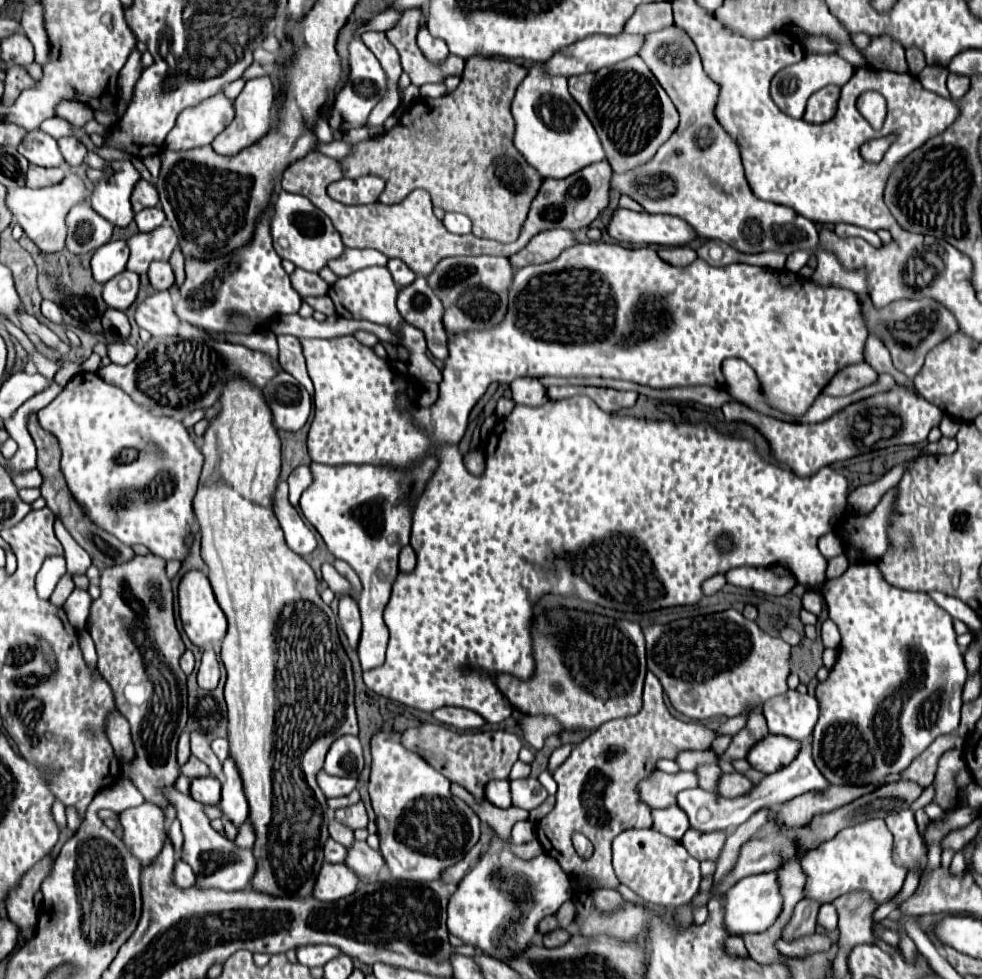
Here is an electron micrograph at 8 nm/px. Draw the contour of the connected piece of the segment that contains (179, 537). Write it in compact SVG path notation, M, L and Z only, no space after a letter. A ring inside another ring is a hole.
M79 372L79 374L69 382L69 386L65 386L63 392L61 392L49 406L45 406L43 410L37 412L37 416L39 416L41 426L43 426L45 430L49 430L51 434L57 436L57 440L59 440L59 444L61 444L61 450L63 450L61 470L63 470L63 474L65 474L67 486L69 486L71 494L75 496L75 500L85 508L87 516L89 516L97 526L105 528L109 534L113 534L115 538L119 538L119 540L121 540L123 544L127 544L127 546L131 546L131 544L143 544L143 546L147 546L153 554L161 556L163 560L185 560L185 556L187 556L187 542L185 542L185 538L191 534L191 524L193 524L193 520L195 520L192 500L193 496L195 496L195 490L197 490L197 480L199 480L199 474L201 474L201 466L203 466L203 454L201 454L201 450L195 446L195 442L191 440L187 428L185 428L181 422L177 422L177 420L173 420L173 418L167 418L167 416L157 418L157 416L149 414L149 412L143 410L139 404L135 404L121 388L117 388L117 386L113 386L113 384L107 384L107 382L101 380L97 374L91 374L91 372ZM125 450L135 450L135 452L137 452L137 458L135 458L135 460L123 460L123 452L125 452ZM153 480L155 480L155 496L147 496L145 492L149 490L149 486L151 486Z

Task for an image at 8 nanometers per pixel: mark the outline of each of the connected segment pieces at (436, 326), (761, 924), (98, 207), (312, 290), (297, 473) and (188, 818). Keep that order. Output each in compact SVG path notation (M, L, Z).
M415 278L397 294L397 308L403 320L425 334L427 348L435 358L447 354L447 332L443 328L443 308L425 278Z
M763 872L749 876L745 880L739 880L733 888L725 892L725 904L723 904L723 926L727 928L729 934L743 936L743 934L755 934L755 932L765 932L773 920L777 920L781 912L781 894L777 888L777 876L775 872Z
M129 160L110 161L108 169L110 177L95 184L95 190L91 194L91 206L111 224L123 228L135 216L129 196L141 176L139 172L135 172L135 167Z
M295 268L295 272L289 278L291 278L291 284L299 292L301 298L325 296L327 290L329 290L327 282L319 274L313 274L313 272L307 272L307 270L301 270L301 268Z
M297 466L291 476L289 476L289 500L295 508L299 508L299 498L301 494L311 486L313 476L311 476L311 468L309 466Z
M165 788L163 792L167 802L177 810L177 820L181 822L185 836L181 860L187 862L197 874L197 888L221 888L227 892L245 890L251 884L251 878L257 868L251 848L239 848L233 840L227 840L223 834L215 832L209 824L209 818L203 812L203 806L195 802L191 796L181 794L177 788Z

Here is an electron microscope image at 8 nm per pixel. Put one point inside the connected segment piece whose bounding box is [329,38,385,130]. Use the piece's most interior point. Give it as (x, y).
(366, 83)

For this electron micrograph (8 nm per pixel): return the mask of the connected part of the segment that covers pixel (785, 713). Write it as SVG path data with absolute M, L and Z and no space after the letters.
M797 690L775 696L763 704L763 716L767 720L769 734L781 734L797 742L811 738L811 732L819 718L817 698L811 694L799 694Z

